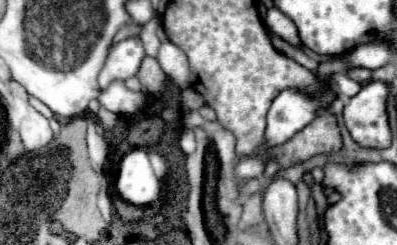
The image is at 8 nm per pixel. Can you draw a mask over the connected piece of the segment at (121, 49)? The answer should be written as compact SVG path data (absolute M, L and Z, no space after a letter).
M129 38L115 44L99 74L99 86L107 88L115 80L127 80L135 76L143 58L145 58L145 50L139 38Z

